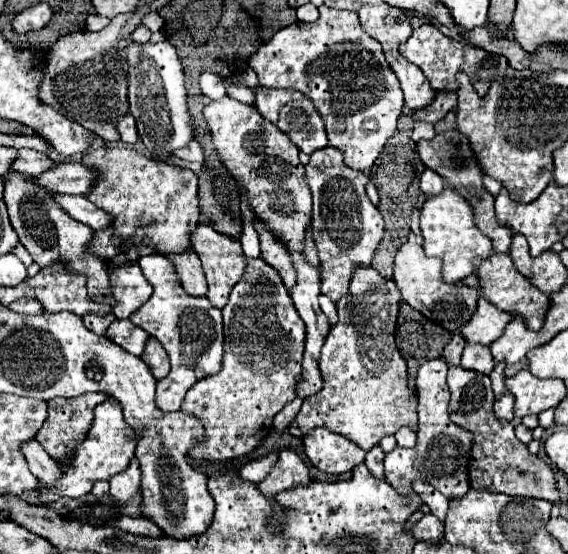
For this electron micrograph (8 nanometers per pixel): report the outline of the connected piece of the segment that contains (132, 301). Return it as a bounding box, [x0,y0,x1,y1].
[109,263,153,319]

